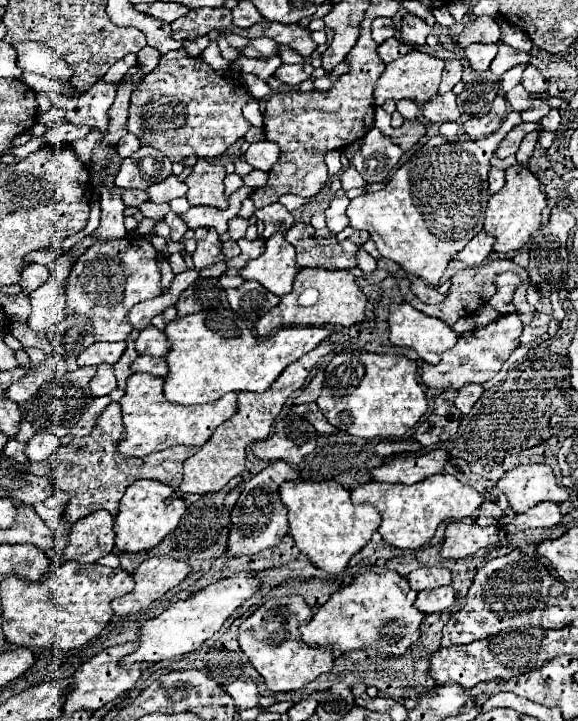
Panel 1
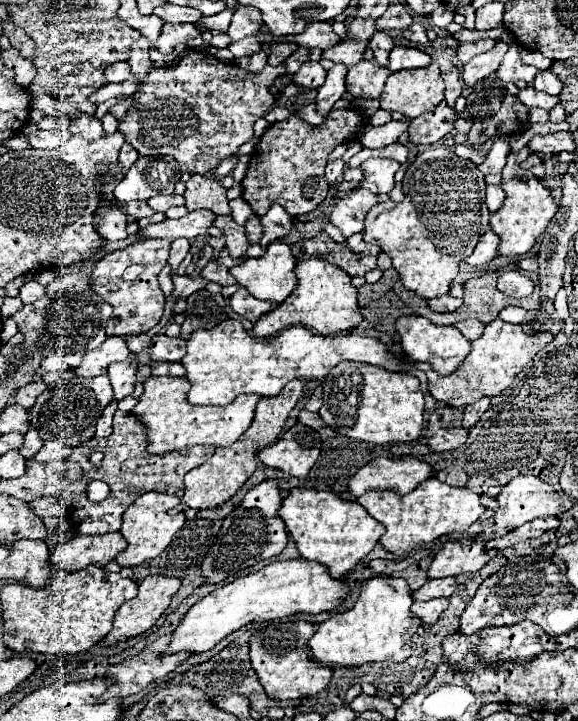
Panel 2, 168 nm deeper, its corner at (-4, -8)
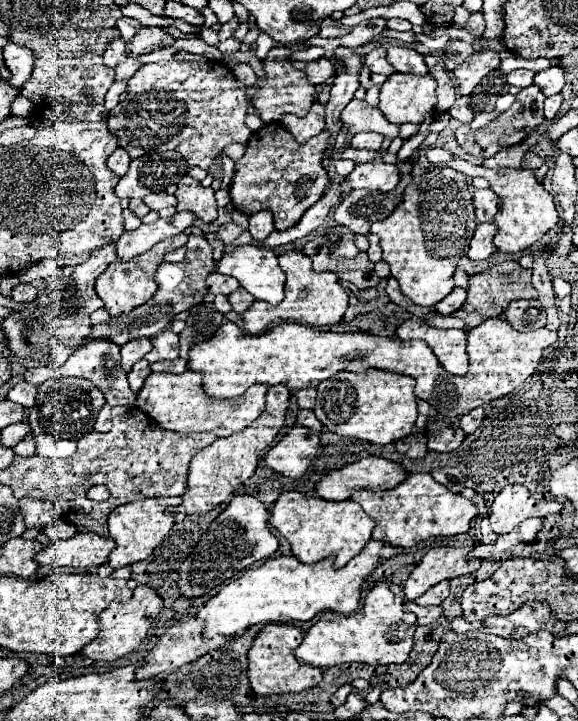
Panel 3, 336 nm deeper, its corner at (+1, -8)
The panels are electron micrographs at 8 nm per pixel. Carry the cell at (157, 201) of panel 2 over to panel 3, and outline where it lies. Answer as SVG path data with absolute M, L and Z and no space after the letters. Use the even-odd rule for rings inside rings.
M154 192L154 194L148 194L146 198L144 198L144 202L146 202L146 206L150 206L150 210L160 210L160 208L166 208L166 206L176 206L176 198L174 196L170 196L170 194L166 194L166 192Z

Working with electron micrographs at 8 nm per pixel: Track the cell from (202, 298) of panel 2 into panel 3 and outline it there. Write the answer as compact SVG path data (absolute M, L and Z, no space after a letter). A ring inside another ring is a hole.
M200 302L190 308L190 314L186 318L186 328L180 332L180 356L188 360L188 350L214 336L214 332L220 328L224 316L214 308L214 304Z

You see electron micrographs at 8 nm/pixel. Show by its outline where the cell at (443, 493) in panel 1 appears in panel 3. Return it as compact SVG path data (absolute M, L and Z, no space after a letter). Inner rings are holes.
M408 474L402 484L384 492L356 490L352 494L352 500L358 502L364 512L374 518L376 528L372 532L372 540L384 540L392 546L402 548L414 546L434 536L464 534L470 528L470 520L476 516L476 506L468 498L452 494L430 474Z

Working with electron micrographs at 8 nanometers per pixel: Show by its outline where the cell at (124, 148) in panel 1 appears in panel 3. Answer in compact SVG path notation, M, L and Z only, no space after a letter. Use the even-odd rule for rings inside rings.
M116 148L116 150L108 156L106 166L108 166L116 176L124 176L124 174L128 172L128 166L130 166L130 158L128 158L126 150Z

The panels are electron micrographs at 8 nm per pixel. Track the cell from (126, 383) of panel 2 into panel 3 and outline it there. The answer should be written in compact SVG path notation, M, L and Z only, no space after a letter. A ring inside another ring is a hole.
M150 338L132 340L132 342L124 344L124 346L122 346L122 358L120 358L124 370L130 372L130 370L132 370L132 364L138 362L138 360L142 360L144 354L150 352L150 350L152 350L152 342L150 342Z

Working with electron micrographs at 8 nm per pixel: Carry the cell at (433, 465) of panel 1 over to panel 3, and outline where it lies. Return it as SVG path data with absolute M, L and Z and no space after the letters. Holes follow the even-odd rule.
M368 456L350 466L322 476L316 484L316 494L324 500L348 500L354 490L390 490L406 478L406 470L390 460Z

